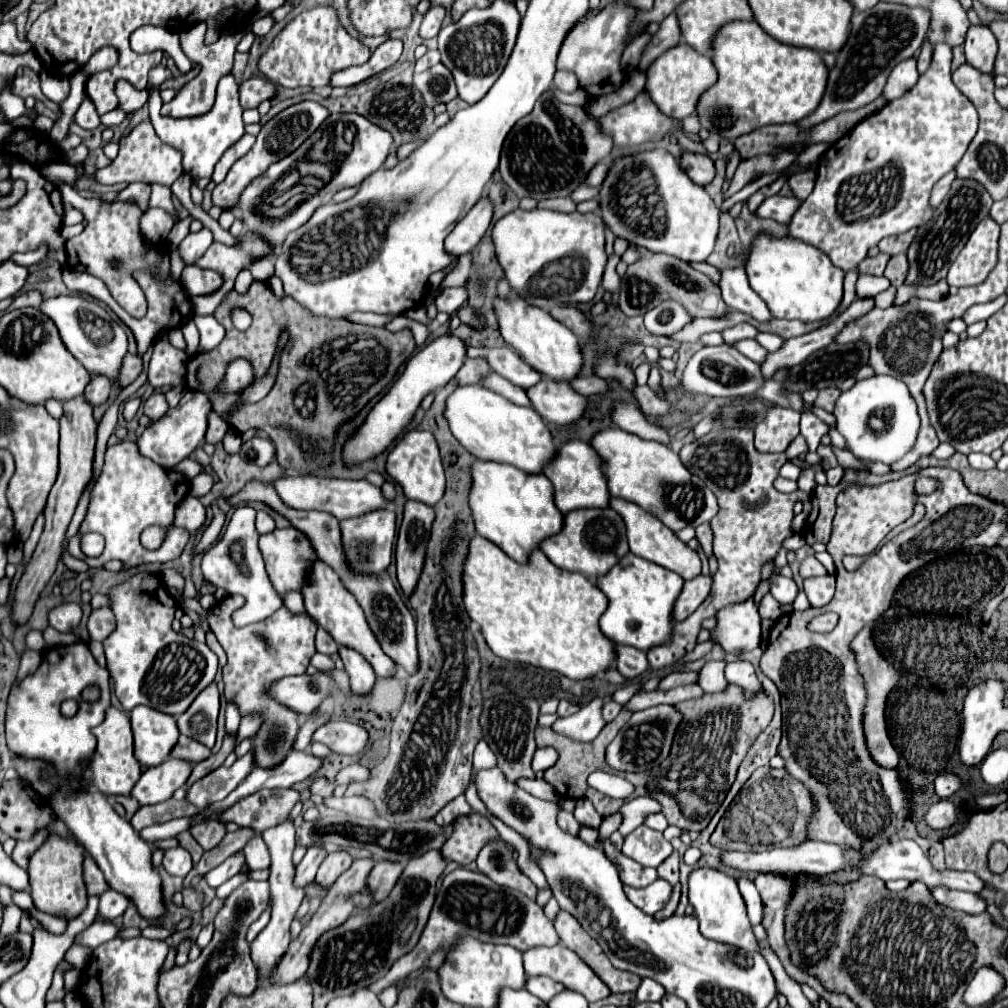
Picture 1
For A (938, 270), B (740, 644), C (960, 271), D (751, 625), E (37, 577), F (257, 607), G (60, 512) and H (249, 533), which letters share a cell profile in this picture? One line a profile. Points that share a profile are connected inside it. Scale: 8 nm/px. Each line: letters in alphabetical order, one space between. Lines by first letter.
A
B D
C
E G
F H

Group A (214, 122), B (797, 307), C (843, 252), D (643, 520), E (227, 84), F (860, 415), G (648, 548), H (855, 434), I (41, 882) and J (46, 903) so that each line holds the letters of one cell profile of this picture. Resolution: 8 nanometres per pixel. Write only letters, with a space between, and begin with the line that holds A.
A E
B
C
D G
F H
I J

